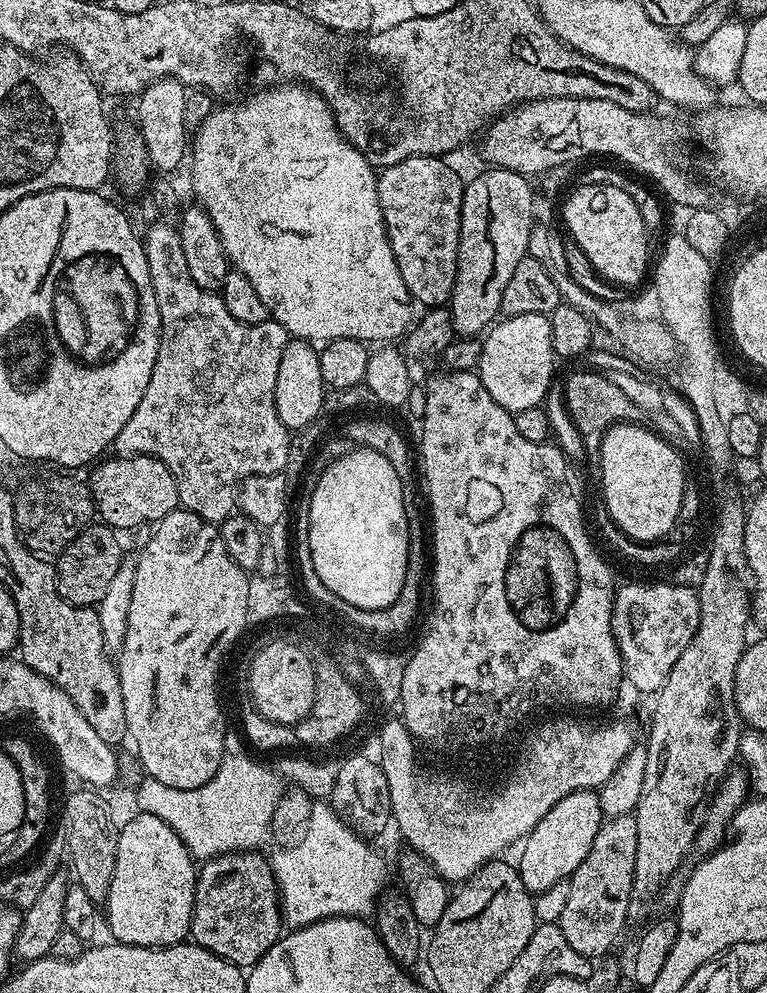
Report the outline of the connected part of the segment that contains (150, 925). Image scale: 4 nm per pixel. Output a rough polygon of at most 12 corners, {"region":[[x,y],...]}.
{"region":[[137,811],[118,832],[106,928],[168,948],[192,927],[197,861]]}

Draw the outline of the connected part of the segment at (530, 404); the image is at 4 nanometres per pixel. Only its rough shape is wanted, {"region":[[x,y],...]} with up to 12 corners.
{"region":[[542,312],[493,323],[478,375],[513,414],[541,407],[558,361]]}

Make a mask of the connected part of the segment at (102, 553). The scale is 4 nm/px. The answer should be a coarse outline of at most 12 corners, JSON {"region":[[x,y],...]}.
{"region":[[91,524],[57,555],[55,589],[99,605],[124,560],[108,525]]}

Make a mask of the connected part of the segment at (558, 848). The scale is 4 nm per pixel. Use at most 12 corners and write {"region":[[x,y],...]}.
{"region":[[574,790],[522,841],[522,886],[550,890],[582,866],[605,819]]}

